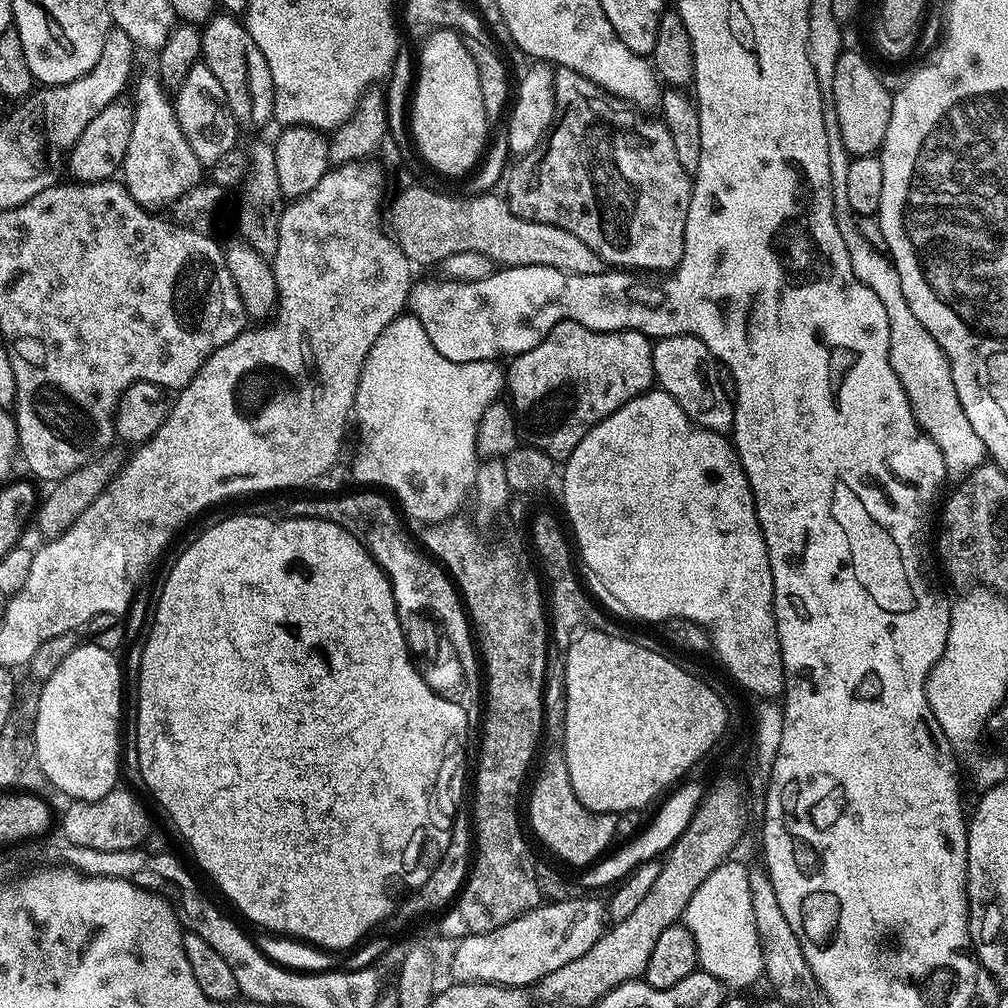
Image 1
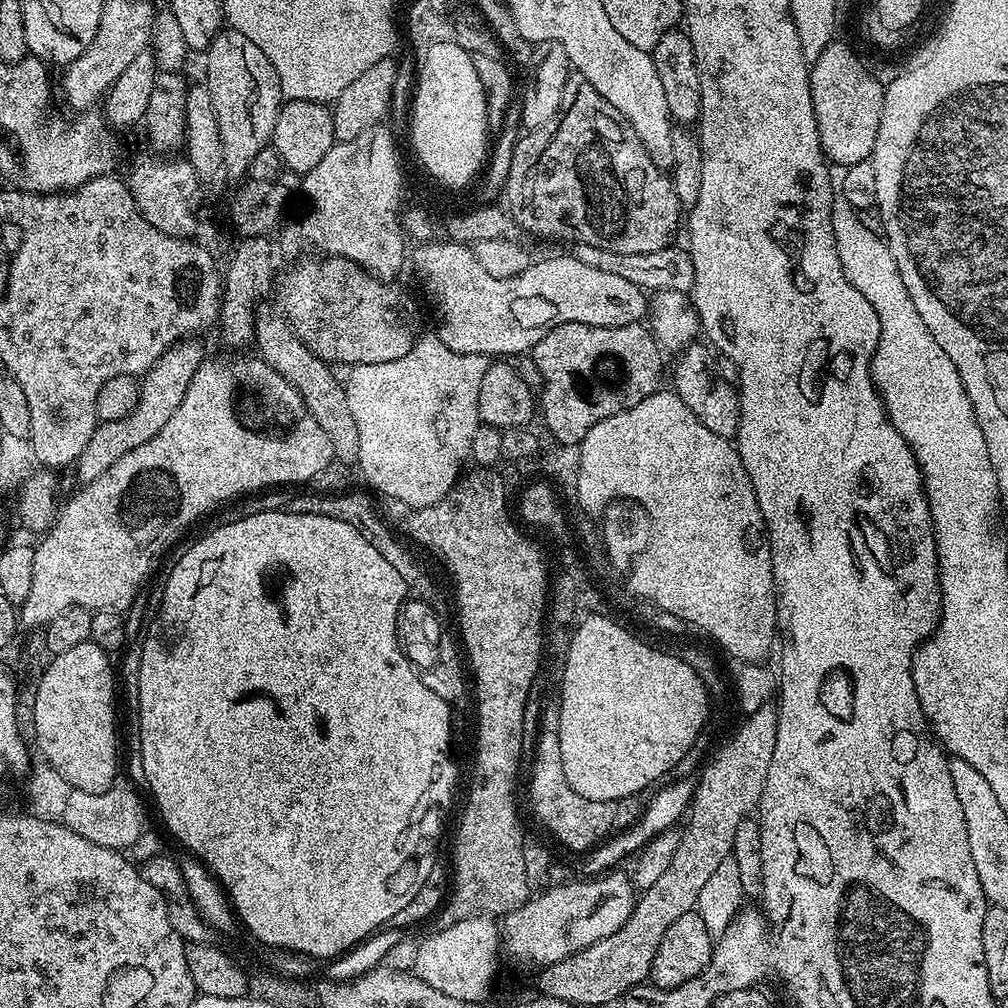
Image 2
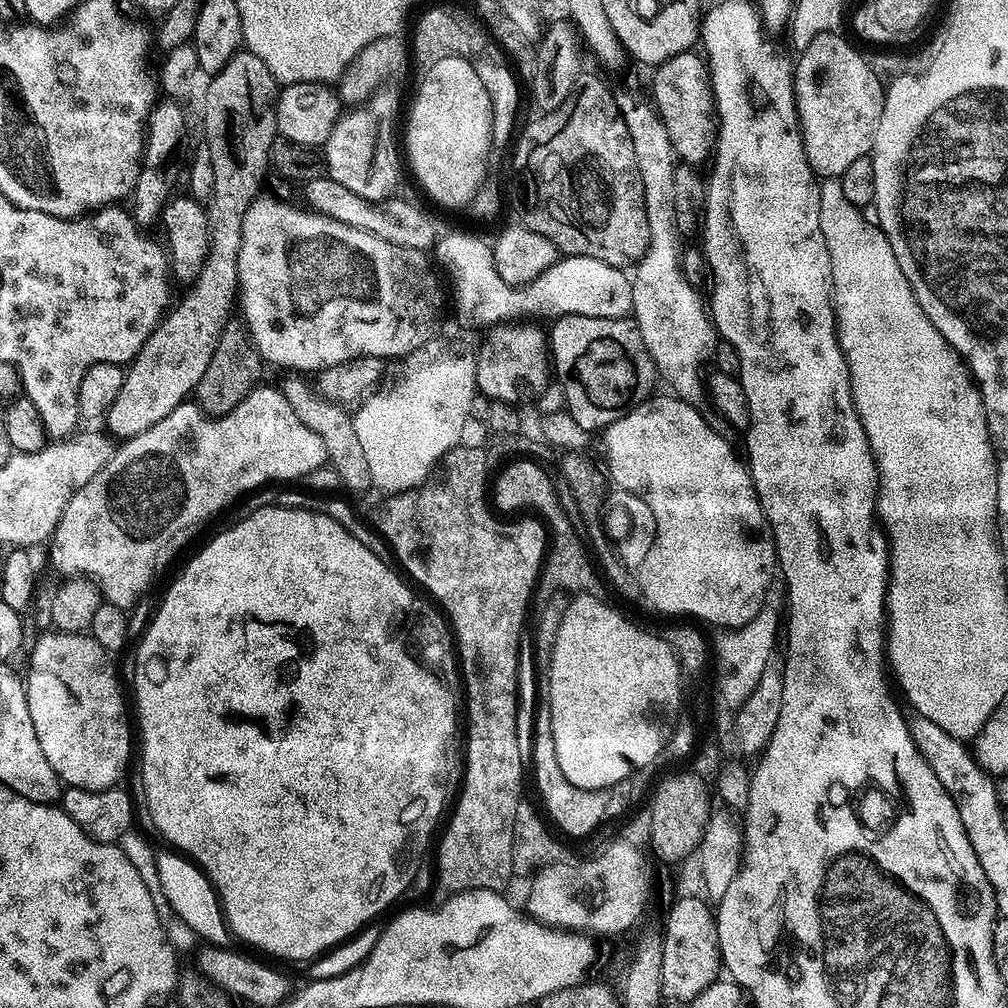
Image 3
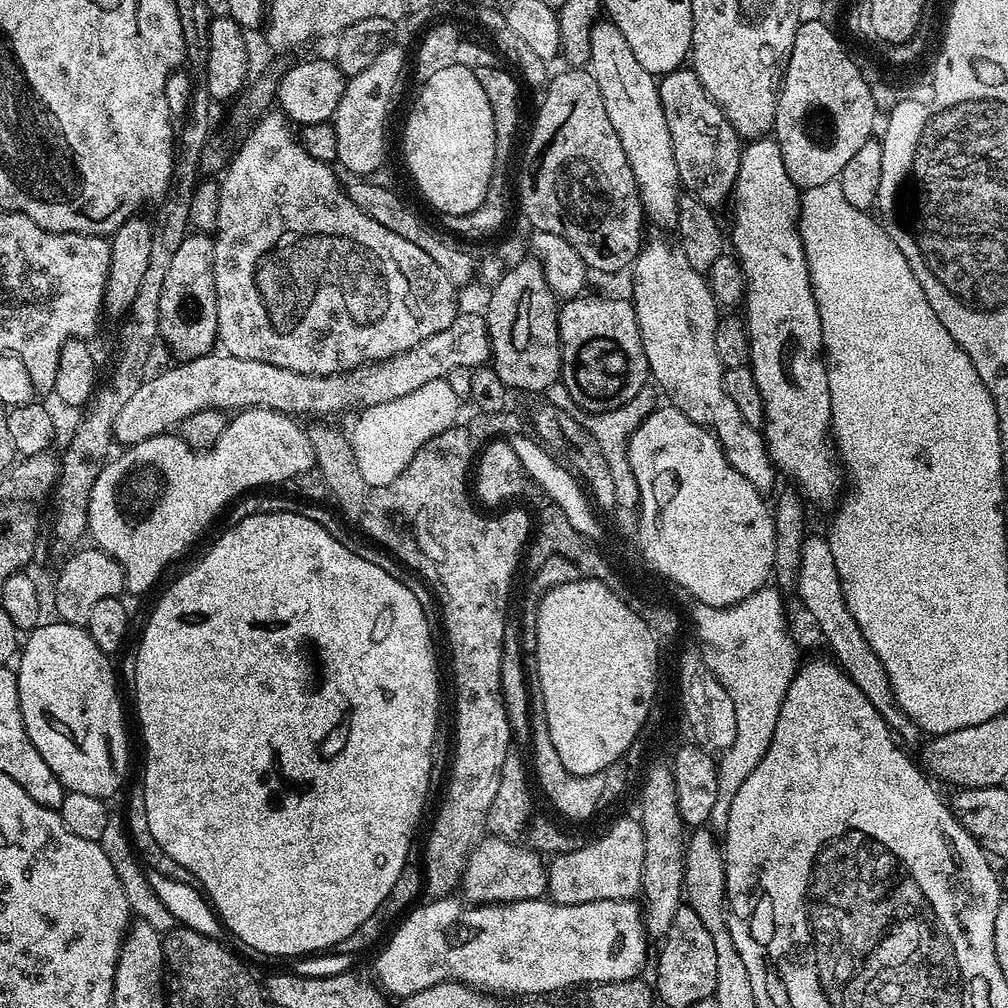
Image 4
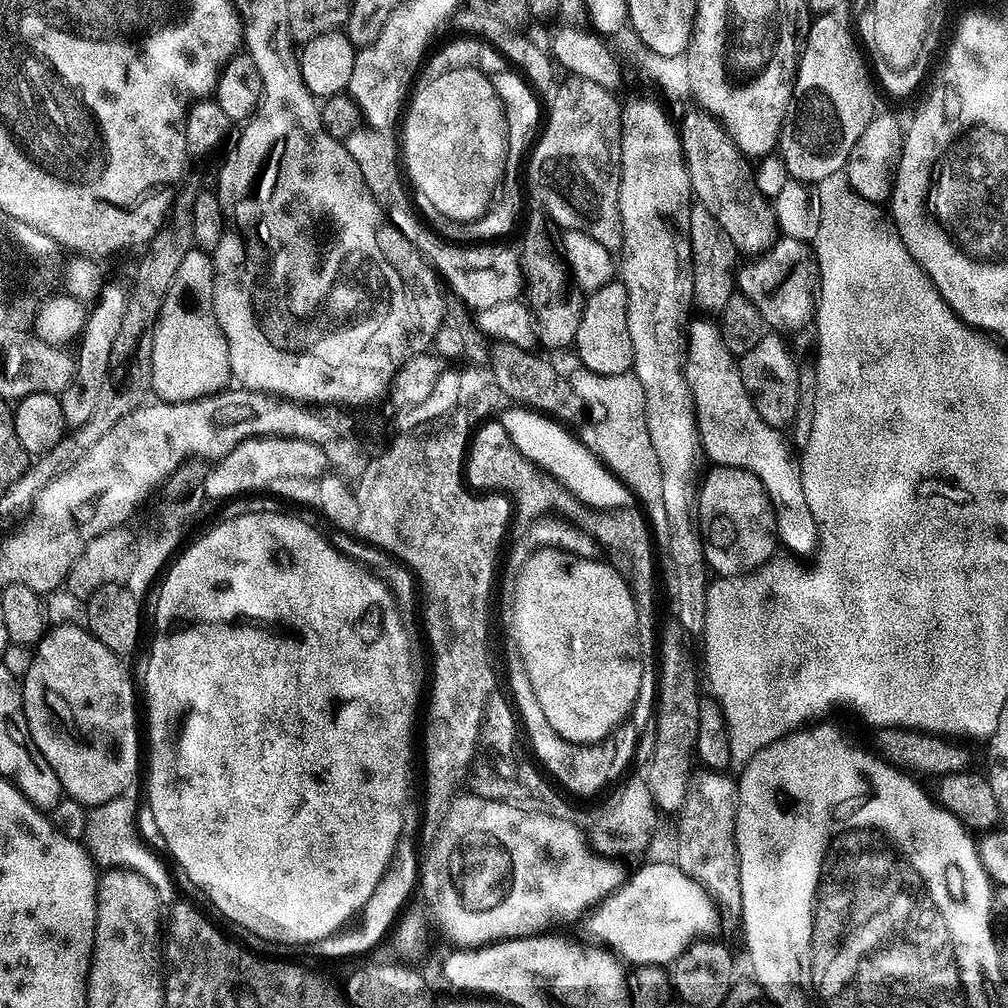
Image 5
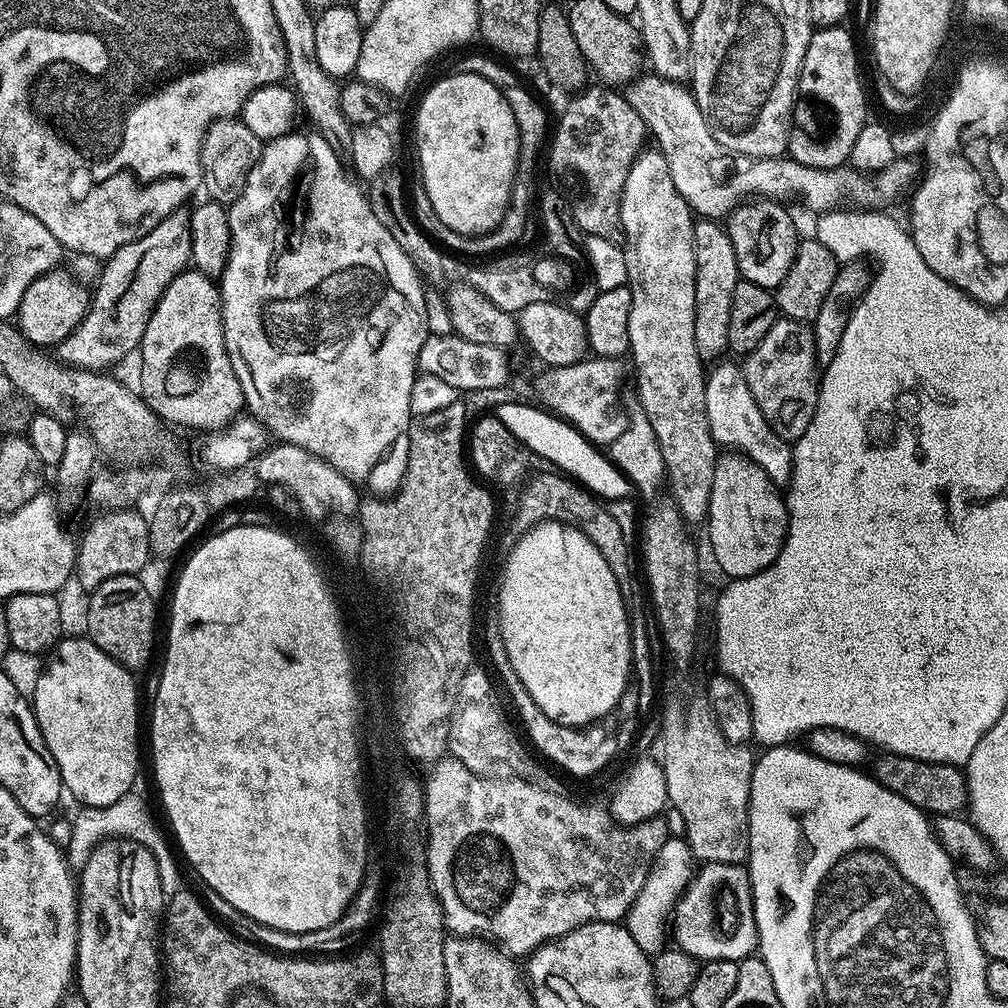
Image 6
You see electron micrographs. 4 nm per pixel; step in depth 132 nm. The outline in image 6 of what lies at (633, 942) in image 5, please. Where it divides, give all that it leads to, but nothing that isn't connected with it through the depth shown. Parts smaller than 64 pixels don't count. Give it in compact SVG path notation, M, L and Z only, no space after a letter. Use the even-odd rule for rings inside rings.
M704 864L693 875L692 883L684 890L683 896L676 902L674 921L676 920L675 947L697 961L748 959L757 951L756 919L752 905L752 883L748 881L747 867L739 864Z

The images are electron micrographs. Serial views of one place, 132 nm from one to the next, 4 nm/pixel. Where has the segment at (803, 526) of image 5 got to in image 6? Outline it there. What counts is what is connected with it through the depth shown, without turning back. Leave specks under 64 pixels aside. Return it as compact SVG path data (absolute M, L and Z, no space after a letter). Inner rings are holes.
M739 363L720 364L716 369L707 373L706 386L706 418L710 422L710 434L717 445L726 447L733 453L748 457L778 486L784 486L792 479L792 450L793 445L782 439L766 422L762 410L754 402L754 394L750 394L750 386L746 386L744 369Z

